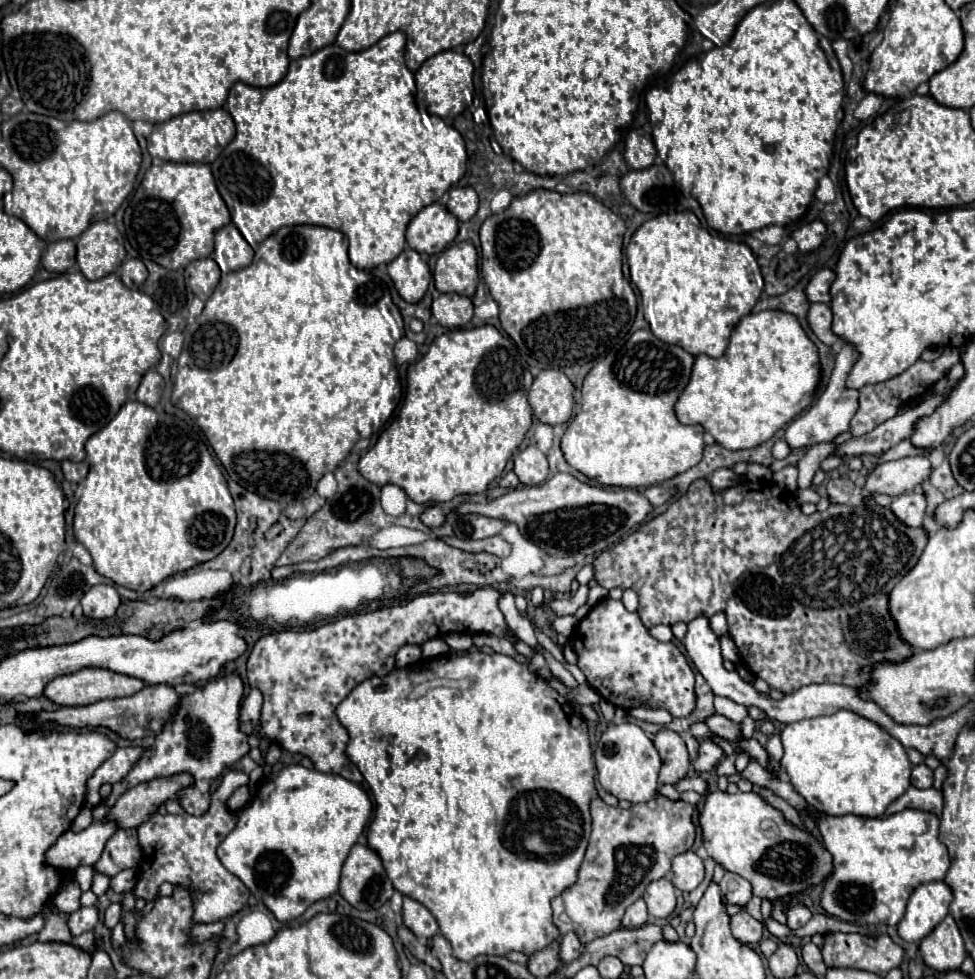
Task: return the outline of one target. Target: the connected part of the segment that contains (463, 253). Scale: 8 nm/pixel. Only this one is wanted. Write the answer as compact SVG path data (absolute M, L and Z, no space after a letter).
M457 242L445 248L435 264L433 280L439 292L455 292L471 298L479 280L475 246L471 242Z

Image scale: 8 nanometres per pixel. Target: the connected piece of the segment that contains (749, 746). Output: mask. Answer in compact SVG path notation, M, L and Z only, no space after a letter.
M749 738L749 740L743 740L743 742L739 742L737 744L749 758L755 758L763 768L769 768L767 764L769 764L769 756L767 756L767 752L765 752L765 748L761 748L761 744L757 742L757 740L753 740L753 738Z

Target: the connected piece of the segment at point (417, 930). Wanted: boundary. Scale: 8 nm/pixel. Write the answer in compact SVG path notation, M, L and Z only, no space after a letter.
M403 896L403 924L423 940L429 940L437 932L437 920L433 914L417 900Z

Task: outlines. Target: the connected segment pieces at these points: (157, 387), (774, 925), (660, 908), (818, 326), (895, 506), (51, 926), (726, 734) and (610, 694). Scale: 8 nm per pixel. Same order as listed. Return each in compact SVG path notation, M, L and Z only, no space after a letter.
M149 370L137 388L137 400L147 406L155 406L161 396L161 382L163 378L155 370Z
M767 920L765 922L765 926L767 926L767 930L773 934L773 936L777 936L777 938L785 938L785 936L789 936L789 934L793 934L793 930L789 928L789 926L785 926L785 924L779 924L777 920Z
M669 878L655 880L647 886L643 900L647 902L649 914L655 918L669 918L675 910L675 886Z
M811 304L809 308L809 326L811 330L817 334L817 338L827 344L827 346L833 346L839 336L833 334L831 330L831 322L833 322L833 312L831 312L831 306L829 304Z
M907 492L907 494L893 498L893 502L891 502L893 514L901 522L905 522L907 526L913 526L913 528L923 524L925 508L927 508L927 502L925 502L925 496L921 492Z
M47 906L43 908L45 914L45 928L39 932L39 940L41 942L71 942L71 934L69 934L69 926L67 926L67 918L53 914Z
M713 714L713 716L707 720L707 726L709 726L719 738L729 740L731 744L735 742L735 738L737 738L737 734L739 734L739 724L731 722L729 718L725 718L725 716L721 716L721 714Z
M603 598L579 622L571 636L577 666L587 682L617 708L665 708L673 718L685 718L695 708L695 676L685 654L673 642L659 642L643 626L639 612L629 612L621 600Z

